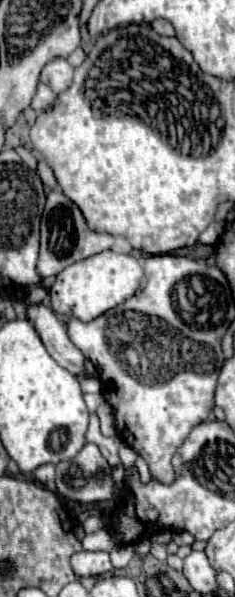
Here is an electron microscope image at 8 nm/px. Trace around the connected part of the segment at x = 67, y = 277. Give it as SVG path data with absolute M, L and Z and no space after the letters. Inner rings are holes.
M111 249L101 251L93 257L87 257L85 261L77 261L69 267L65 267L53 287L51 287L51 307L55 313L61 313L65 317L77 317L81 321L91 321L105 313L107 309L119 305L123 299L131 297L139 289L139 281L143 277L143 267L133 255L115 253Z

